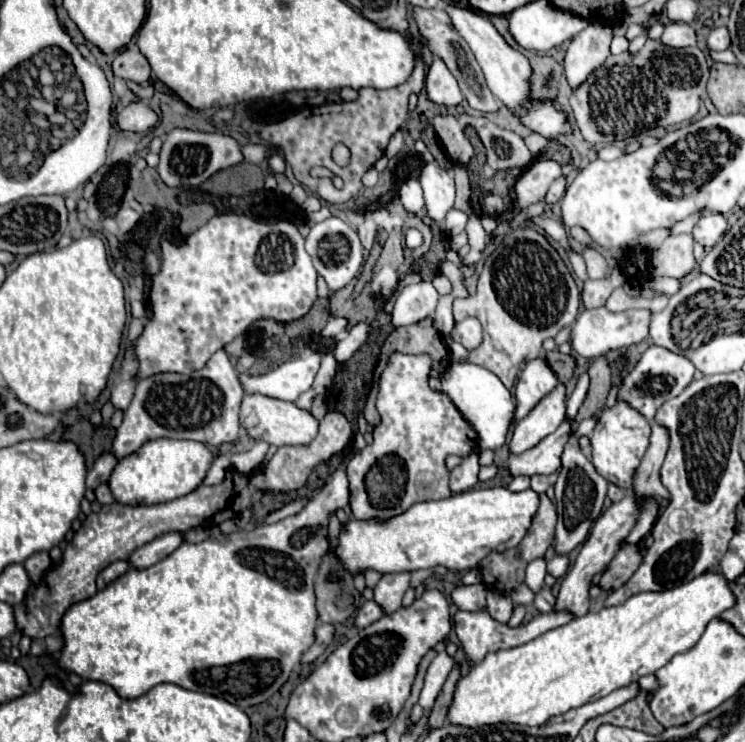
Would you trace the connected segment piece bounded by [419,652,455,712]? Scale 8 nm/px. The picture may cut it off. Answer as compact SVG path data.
M439 652L437 658L431 662L429 670L427 670L427 676L425 676L425 686L423 686L423 692L421 692L421 698L419 698L419 704L421 708L427 712L433 708L433 702L435 698L439 696L441 692L441 686L445 684L451 668L455 664L455 658L449 656L447 652Z

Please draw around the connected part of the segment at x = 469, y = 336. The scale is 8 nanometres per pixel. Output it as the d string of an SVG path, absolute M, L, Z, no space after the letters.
M465 318L461 322L455 324L453 332L451 332L451 340L463 344L467 350L473 350L481 344L481 326L479 326L479 320L477 318Z

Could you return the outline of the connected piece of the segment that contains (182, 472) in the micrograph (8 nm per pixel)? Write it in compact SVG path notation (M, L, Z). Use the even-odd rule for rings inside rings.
M159 438L145 442L135 454L121 458L109 478L109 488L119 504L159 504L181 498L195 490L213 462L213 454L201 442Z

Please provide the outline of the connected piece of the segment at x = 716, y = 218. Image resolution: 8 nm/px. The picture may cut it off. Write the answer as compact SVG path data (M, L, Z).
M711 212L711 214L705 214L697 222L697 226L693 228L693 238L695 238L695 242L699 242L701 246L705 246L709 250L725 236L727 230L729 230L729 224L727 224L725 216Z

